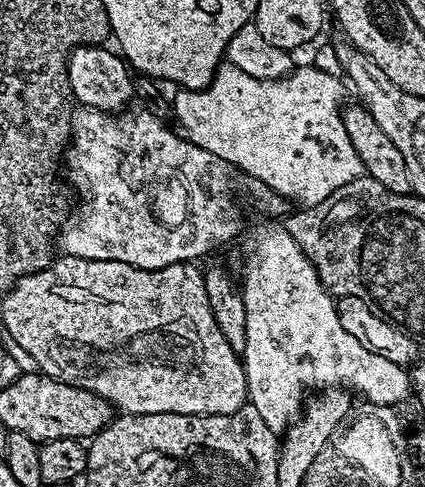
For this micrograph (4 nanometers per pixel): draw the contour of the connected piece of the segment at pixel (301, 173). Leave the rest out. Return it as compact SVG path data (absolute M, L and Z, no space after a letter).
M224 63L205 89L177 88L176 97L171 98L172 111L175 120L180 120L184 128L183 136L210 151L210 155L218 155L218 159L227 161L241 174L249 173L247 176L253 181L266 183L289 202L297 201L297 206L317 205L334 195L338 187L365 176L362 159L358 159L358 151L354 151L354 143L350 143L350 135L346 135L340 105L345 82L337 77L308 65L305 69L293 68L286 79L259 81L254 75L246 75L246 71L238 71L238 67Z

